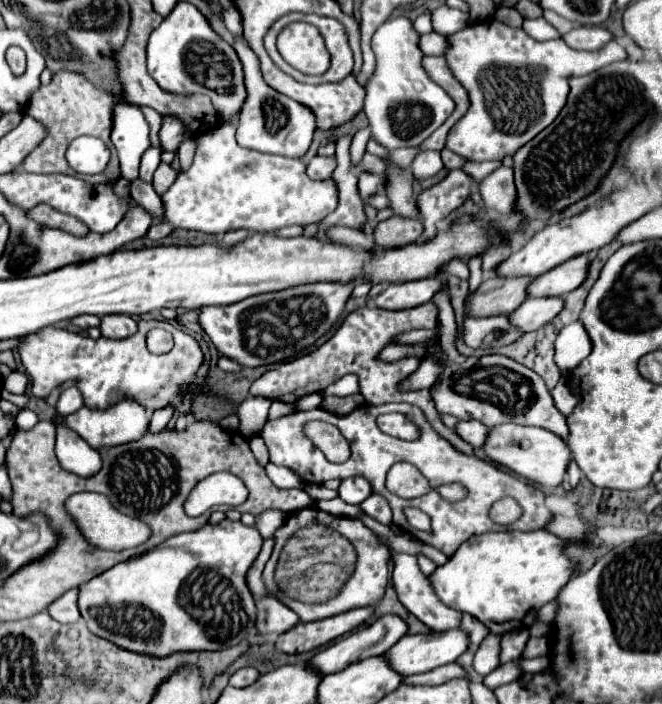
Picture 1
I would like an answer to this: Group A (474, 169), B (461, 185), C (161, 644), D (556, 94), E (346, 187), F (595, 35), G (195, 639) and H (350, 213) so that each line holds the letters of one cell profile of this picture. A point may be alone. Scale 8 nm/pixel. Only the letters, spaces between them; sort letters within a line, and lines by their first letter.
A
B
C G
D
E H
F

